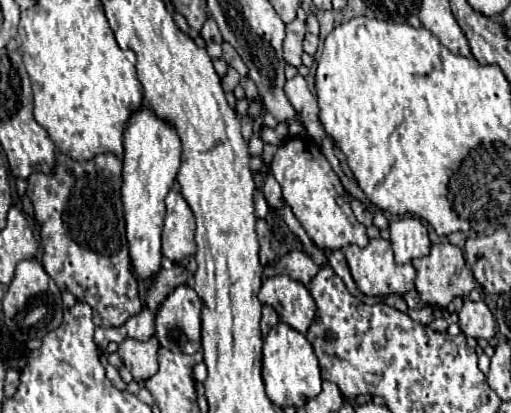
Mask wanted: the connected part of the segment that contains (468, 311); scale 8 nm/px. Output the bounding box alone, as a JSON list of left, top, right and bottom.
[459,301,495,339]

